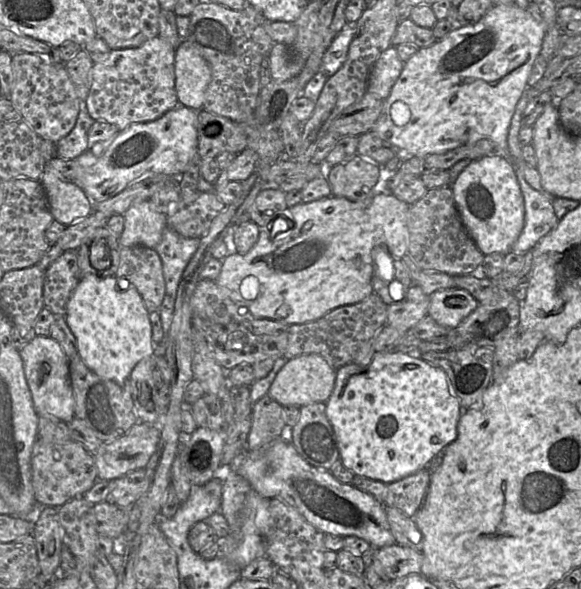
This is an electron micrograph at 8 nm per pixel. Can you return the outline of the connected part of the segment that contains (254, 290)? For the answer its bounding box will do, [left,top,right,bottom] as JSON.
[216,187,411,325]

